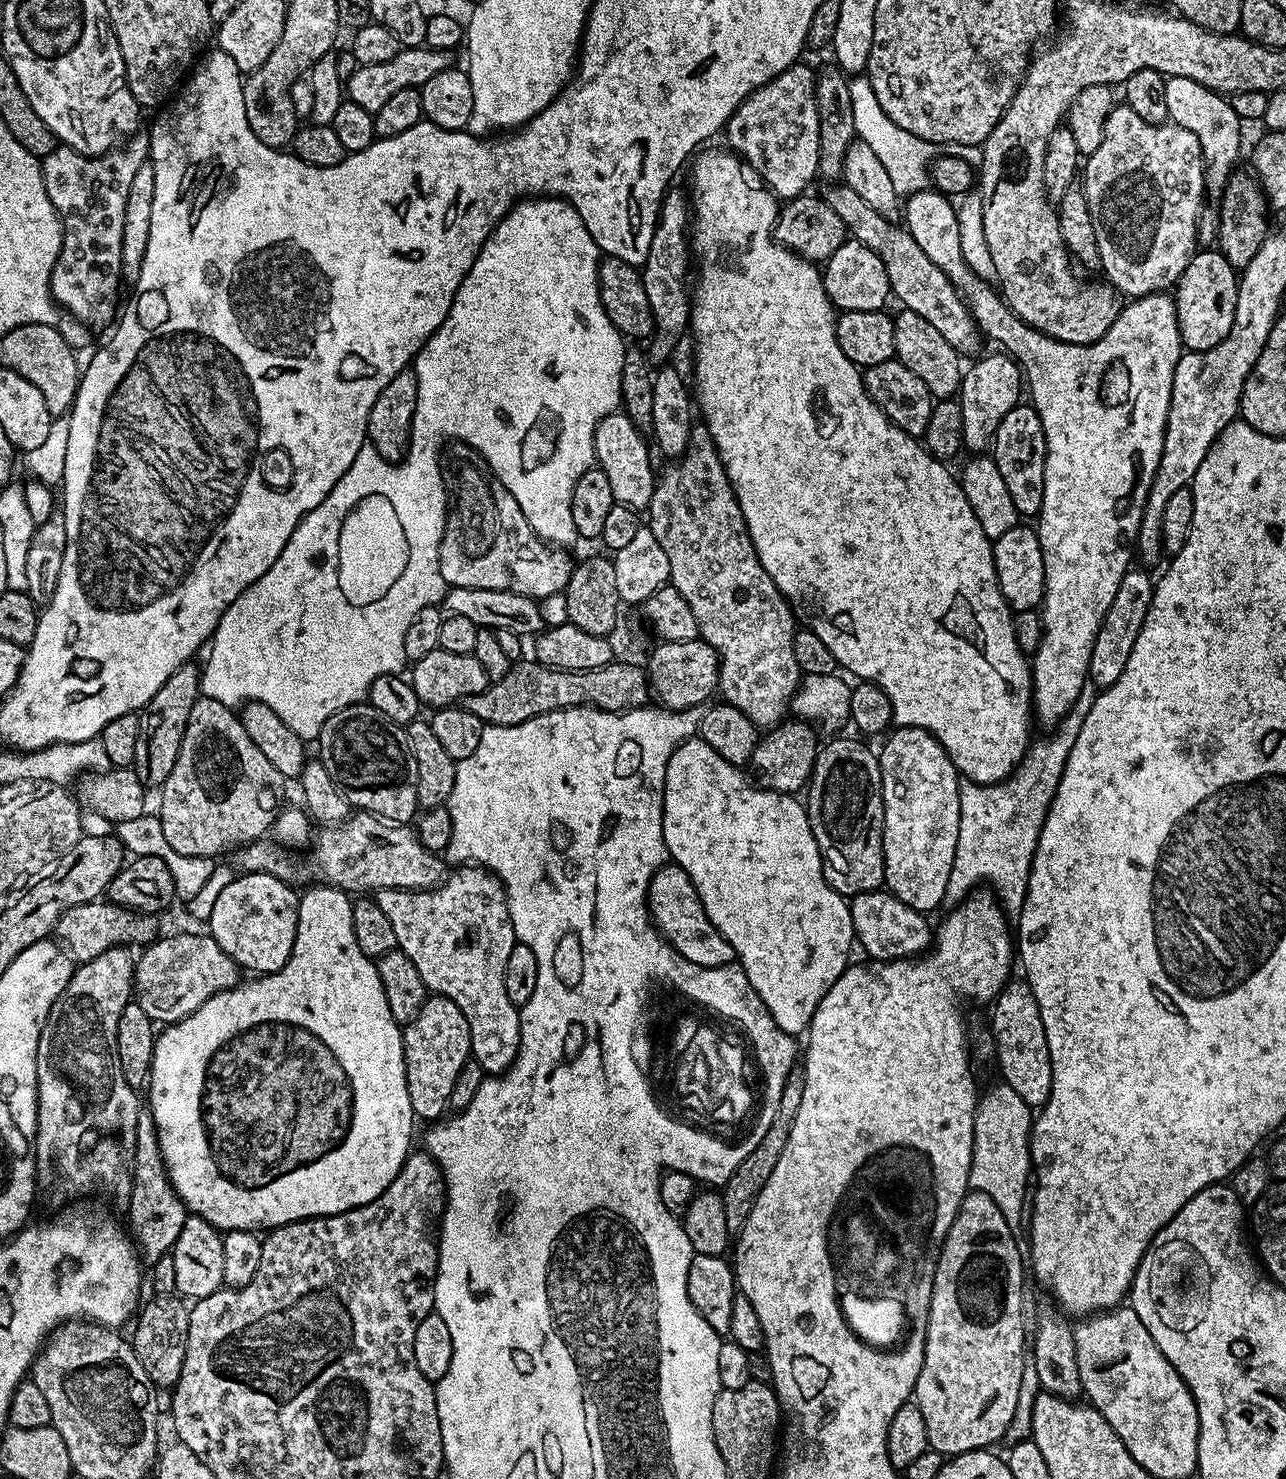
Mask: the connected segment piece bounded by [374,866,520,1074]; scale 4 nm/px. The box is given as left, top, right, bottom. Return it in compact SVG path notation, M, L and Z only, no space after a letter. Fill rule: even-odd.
M460 866L455 870L449 871L444 879L434 888L422 888L413 890L411 888L382 888L375 893L375 902L382 908L382 914L386 914L386 918L390 918L390 926L394 926L394 938L399 951L406 954L406 958L410 958L410 962L414 962L414 967L418 970L418 974L422 974L422 982L425 989L429 993L437 996L445 996L450 998L450 1002L454 1002L454 1006L458 1006L458 1010L462 1010L462 1014L466 1018L466 1026L470 1026L470 1038L472 1039L471 1059L480 1063L480 1068L486 1074L499 1074L507 1072L508 1067L514 1062L514 1058L520 1049L520 1008L510 1002L510 997L506 995L506 961L510 958L510 950L514 950L517 944L516 935L514 934L514 926L510 922L510 910L508 909L508 901L504 895L504 885L501 884L498 877L492 875L487 868L483 866Z

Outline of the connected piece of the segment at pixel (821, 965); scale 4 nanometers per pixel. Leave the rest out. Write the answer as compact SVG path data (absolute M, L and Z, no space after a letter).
M693 738L678 745L674 754L670 754L670 762L666 766L664 817L662 818L664 845L668 848L668 856L682 870L686 870L686 874L691 878L710 922L714 922L714 926L722 934L722 938L726 938L726 942L730 942L730 946L734 946L738 966L746 974L750 986L754 986L758 998L762 998L762 1002L774 1018L774 1022L786 1034L799 1037L801 1034L807 1033L808 1023L814 1018L814 1010L818 1006L818 1002L822 1002L822 998L826 998L830 986L834 986L834 982L838 982L838 978L845 968L849 967L848 955L851 954L852 948L854 949L856 939L854 922L850 918L849 901L839 892L834 891L824 876L824 859L820 856L818 842L814 838L812 827L808 821L807 807L801 801L799 804L799 799L795 795L772 792L770 789L757 787L747 775L744 777L740 772L743 771L737 765L726 762L726 758L722 758L722 754L718 754L718 750L714 750L714 746L710 746L704 740Z

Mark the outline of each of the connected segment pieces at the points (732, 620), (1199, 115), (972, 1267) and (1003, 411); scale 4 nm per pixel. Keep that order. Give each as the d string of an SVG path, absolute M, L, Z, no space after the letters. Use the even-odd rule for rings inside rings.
M703 426L693 427L692 442L689 444L688 449L669 464L672 465L664 473L662 471L659 473L656 489L652 495L652 501L646 509L647 527L652 529L654 538L658 538L662 550L666 550L666 559L670 562L670 583L676 587L678 594L682 594L682 598L686 598L686 602L690 602L690 610L694 610L694 618L698 618L699 639L708 643L716 651L717 656L720 657L719 695L727 703L733 704L738 710L742 710L742 714L746 714L746 718L750 718L750 722L754 722L757 729L771 730L789 715L789 704L792 696L795 695L797 688L799 688L802 679L802 673L798 666L798 658L794 658L794 638L798 631L797 617L792 611L789 600L780 593L778 586L774 586L774 578L770 578L770 574L766 574L766 570L754 550L754 542L748 533L748 527L744 521L742 510L738 506L736 491L732 489L732 483L726 474L724 463L714 446L714 442L710 438L708 429Z
M1169 76L1166 79L1166 110L1171 123L1190 130L1200 140L1204 151L1204 191L1209 197L1224 195L1224 188L1234 175L1232 163L1240 156L1242 121L1231 103L1221 93L1194 82L1194 78Z
M969 1190L962 1198L962 1206L958 1206L958 1214L954 1218L954 1226L946 1234L939 1245L940 1257L936 1260L936 1273L930 1276L932 1281L932 1301L928 1307L928 1330L924 1343L924 1365L922 1374L918 1374L914 1402L918 1410L922 1410L922 1418L926 1418L926 1434L928 1446L933 1452L940 1452L946 1458L961 1456L963 1452L979 1452L991 1449L1001 1439L1007 1437L1008 1427L1014 1418L1014 1410L1018 1410L1018 1390L1022 1386L1022 1370L1026 1359L1026 1332L1024 1336L1024 1276L1026 1270L1022 1266L1022 1258L1018 1254L1017 1233L1007 1224L1006 1218L998 1208L996 1201L989 1194Z
M984 356L960 378L958 399L962 406L962 438L964 448L972 454L991 449L998 426L1010 410L1022 400L1022 369L1011 356ZM1021 392L1021 396L1020 396Z

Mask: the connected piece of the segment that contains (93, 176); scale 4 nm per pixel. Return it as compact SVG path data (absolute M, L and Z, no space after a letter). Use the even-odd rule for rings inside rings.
M133 134L101 156L84 156L73 148L58 146L49 156L43 157L40 165L46 194L50 194L50 202L64 226L62 250L50 278L52 299L89 330L107 329L117 319L126 194L130 194L130 182L134 182L138 166L149 160L147 135Z

